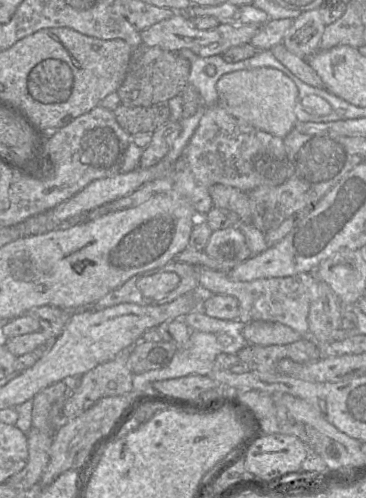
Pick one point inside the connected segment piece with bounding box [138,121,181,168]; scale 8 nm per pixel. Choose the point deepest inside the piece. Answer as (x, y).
(163, 137)

